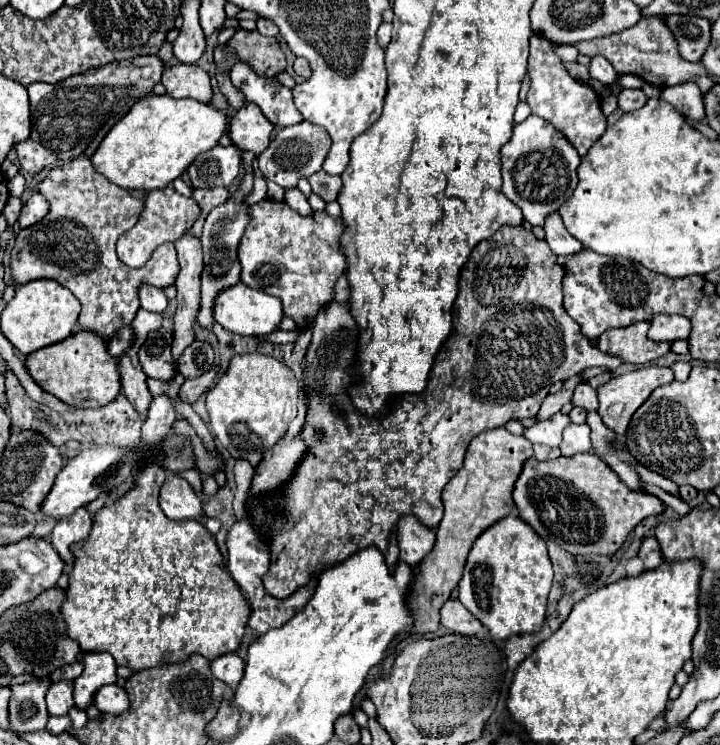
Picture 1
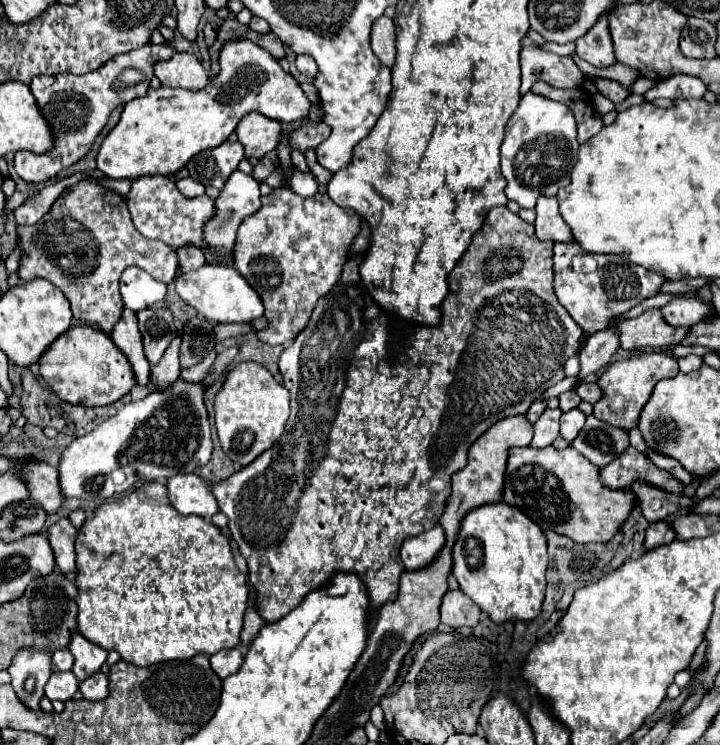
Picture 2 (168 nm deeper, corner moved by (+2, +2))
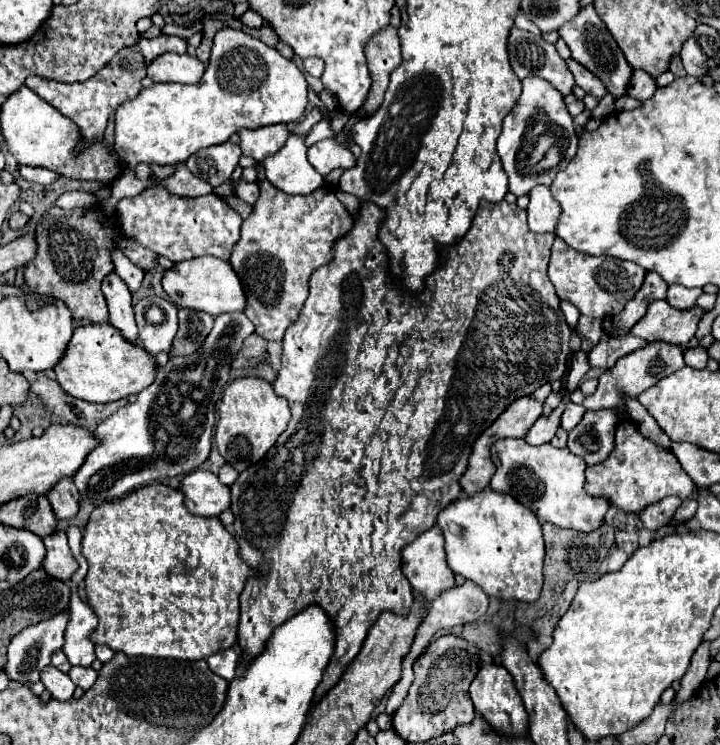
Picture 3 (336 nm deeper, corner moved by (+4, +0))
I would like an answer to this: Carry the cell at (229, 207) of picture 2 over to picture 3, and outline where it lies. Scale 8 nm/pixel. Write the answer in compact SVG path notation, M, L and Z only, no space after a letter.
M241 168L233 172L233 192L237 198L241 198L247 204L255 204L259 198L259 184L257 182L245 182L241 176Z

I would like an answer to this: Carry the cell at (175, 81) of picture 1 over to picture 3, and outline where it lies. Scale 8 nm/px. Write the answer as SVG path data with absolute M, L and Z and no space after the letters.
M175 52L161 54L147 68L147 76L153 82L177 82L177 84L197 84L203 78L203 72L205 66L197 62L197 58Z

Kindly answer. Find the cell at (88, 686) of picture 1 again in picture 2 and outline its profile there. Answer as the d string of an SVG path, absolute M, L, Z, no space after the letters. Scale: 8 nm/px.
M75 632L75 636L71 636L69 642L69 652L75 658L73 664L73 674L79 680L85 680L89 676L93 676L95 672L99 672L99 668L105 664L107 660L107 652L103 648L99 648L97 644L91 644L87 638L83 638L79 632Z

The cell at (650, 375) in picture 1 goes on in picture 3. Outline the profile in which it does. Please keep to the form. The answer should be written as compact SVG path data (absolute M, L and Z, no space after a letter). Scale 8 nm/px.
M653 342L649 344L647 348L641 348L641 350L635 350L633 354L627 354L623 358L617 360L617 364L603 372L599 376L599 386L595 390L595 394L587 396L583 406L587 410L613 410L617 412L619 420L627 420L629 414L627 414L627 406L625 406L625 398L633 398L637 400L641 392L645 392L647 388L651 388L653 384L657 384L661 378L677 372L679 368L683 368L685 362L683 362L683 348L677 346L677 344L667 344L667 342Z

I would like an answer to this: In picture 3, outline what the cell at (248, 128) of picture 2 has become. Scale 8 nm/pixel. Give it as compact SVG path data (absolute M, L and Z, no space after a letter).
M271 124L271 126L261 126L257 130L243 128L237 132L241 138L241 150L245 156L255 158L261 162L269 154L275 154L285 140L289 138L289 130L285 124Z

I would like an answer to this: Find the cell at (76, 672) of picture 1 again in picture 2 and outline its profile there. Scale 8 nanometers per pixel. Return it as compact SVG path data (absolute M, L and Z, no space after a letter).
M55 650L53 652L53 670L61 672L61 670L71 670L73 668L73 656L69 650Z

